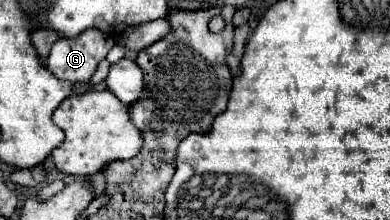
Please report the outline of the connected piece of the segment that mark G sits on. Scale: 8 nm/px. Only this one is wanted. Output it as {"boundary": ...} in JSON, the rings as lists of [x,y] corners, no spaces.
{"boundary":[[[88,29],[76,39],[58,39],[46,59],[46,67],[54,77],[70,81],[72,85],[88,83],[96,65],[108,55],[112,45],[112,37]]]}

